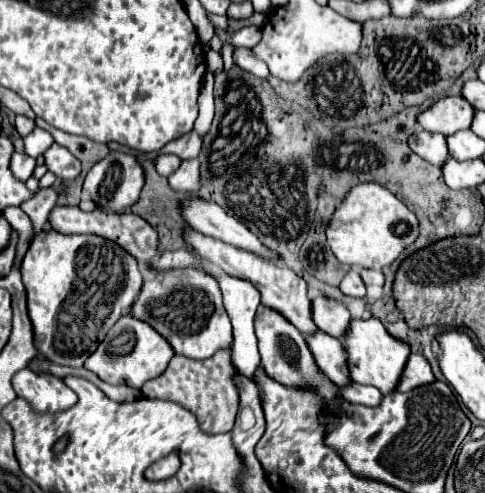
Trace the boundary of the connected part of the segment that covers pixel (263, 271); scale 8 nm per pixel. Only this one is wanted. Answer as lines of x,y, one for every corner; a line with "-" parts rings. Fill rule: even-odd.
185,227
185,229
183,229
183,241
185,241
187,245
191,245
193,251
195,251
201,259
205,259
205,261
209,261
209,263
221,267
227,275
239,277
239,279
245,279
245,281
251,281
251,283
257,287
257,291
261,293
261,303
263,303
265,307
269,307
269,309
281,313
289,323
297,325
297,329
299,329
303,335
309,335
309,333
315,333
315,331
317,331
317,327
313,325
313,319
309,317
307,283
305,283
299,275
295,275
287,265
279,265
279,263
275,263
275,261
271,261
271,259
265,259
265,257
261,257
261,255
255,255
255,253
251,253
251,251
245,251
245,249
235,247
235,245
223,243
223,241
219,241
219,239
207,237
207,235
203,235
203,233
191,229
191,227

